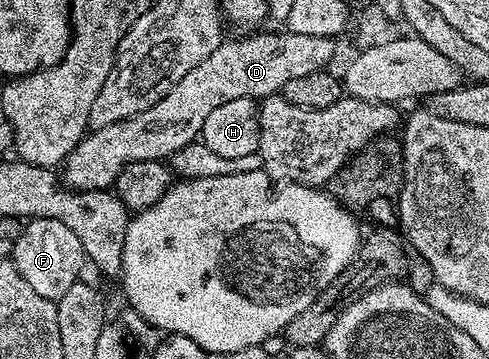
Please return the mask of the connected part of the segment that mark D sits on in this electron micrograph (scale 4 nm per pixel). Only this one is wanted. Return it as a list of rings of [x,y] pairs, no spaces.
[[[282,29],[280,33],[260,32],[249,34],[252,36],[246,39],[223,40],[223,43],[210,53],[204,61],[200,61],[195,69],[186,73],[156,105],[150,106],[144,112],[138,113],[132,118],[125,118],[124,121],[95,128],[84,135],[62,165],[62,170],[66,173],[66,179],[64,175],[65,184],[76,191],[107,190],[117,182],[119,172],[128,164],[142,160],[157,159],[162,161],[174,155],[184,145],[195,142],[202,132],[204,121],[208,119],[209,114],[217,106],[246,96],[258,101],[270,95],[275,95],[281,92],[286,83],[293,78],[325,70],[330,65],[328,63],[334,55],[335,40],[332,37],[314,37],[312,34],[304,34],[289,29]]]

